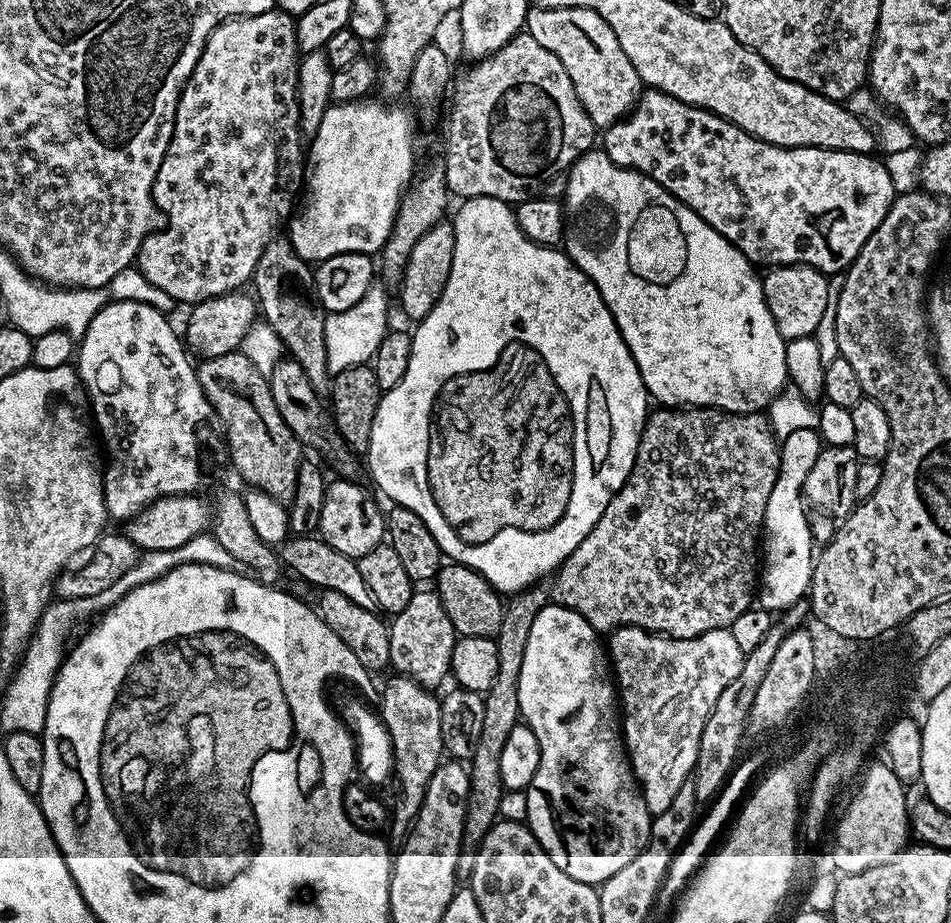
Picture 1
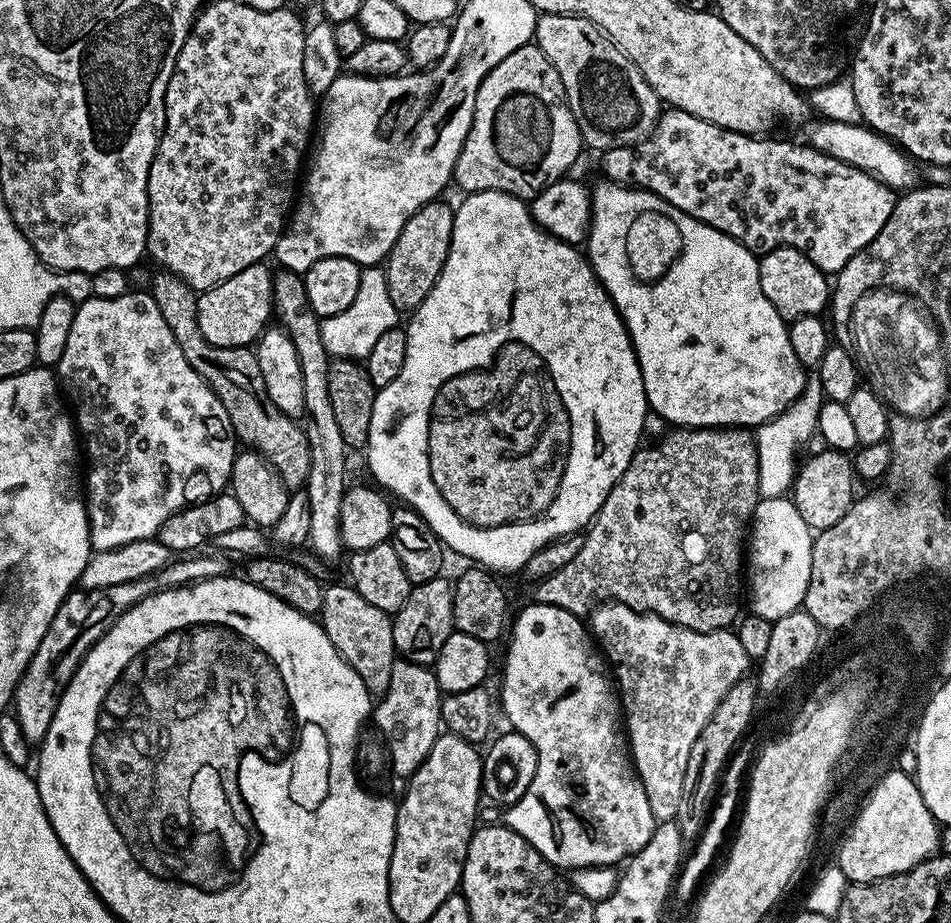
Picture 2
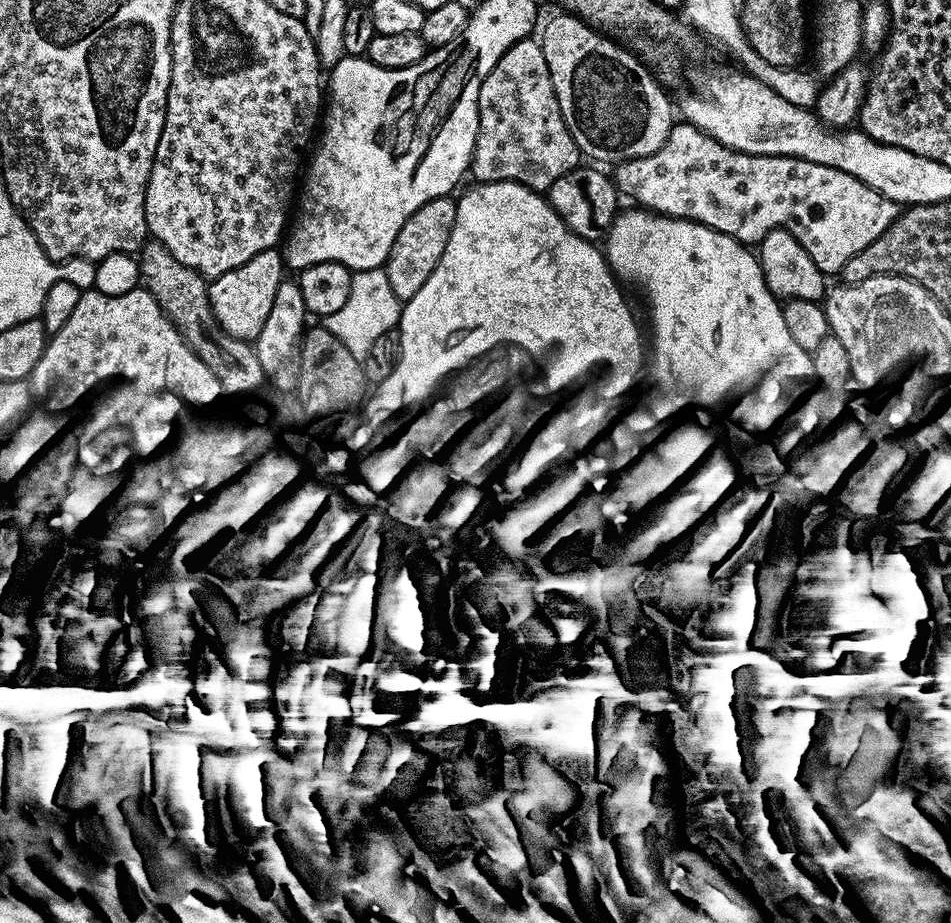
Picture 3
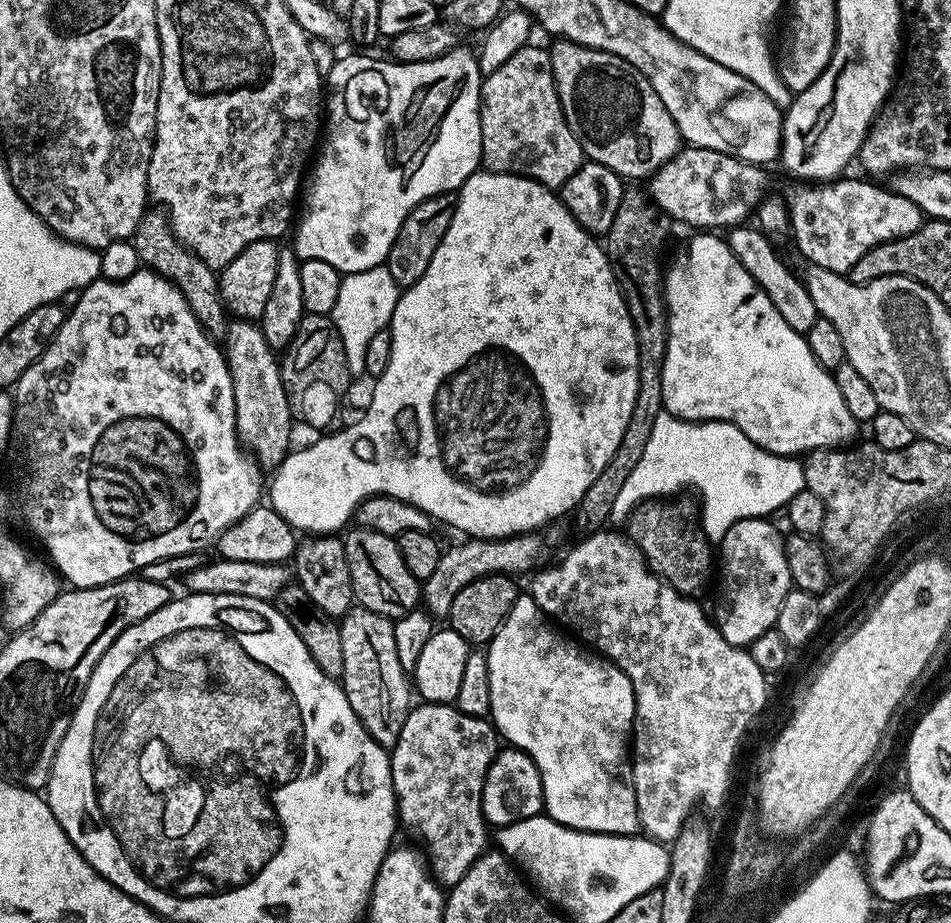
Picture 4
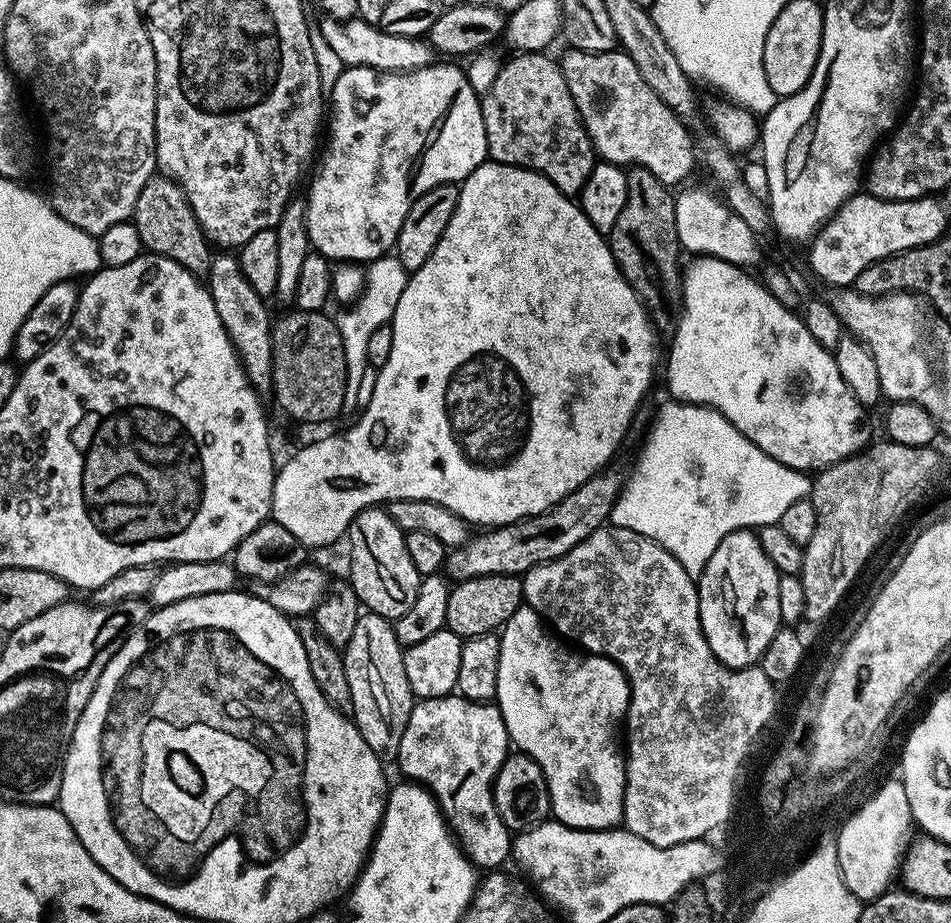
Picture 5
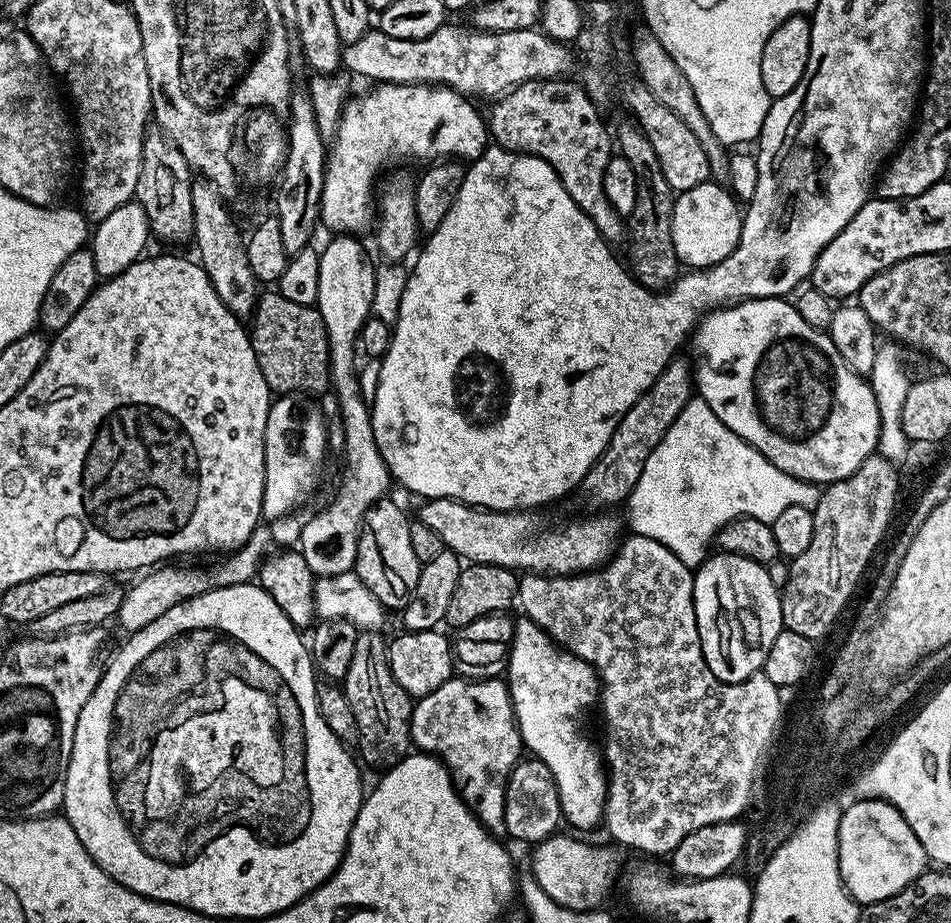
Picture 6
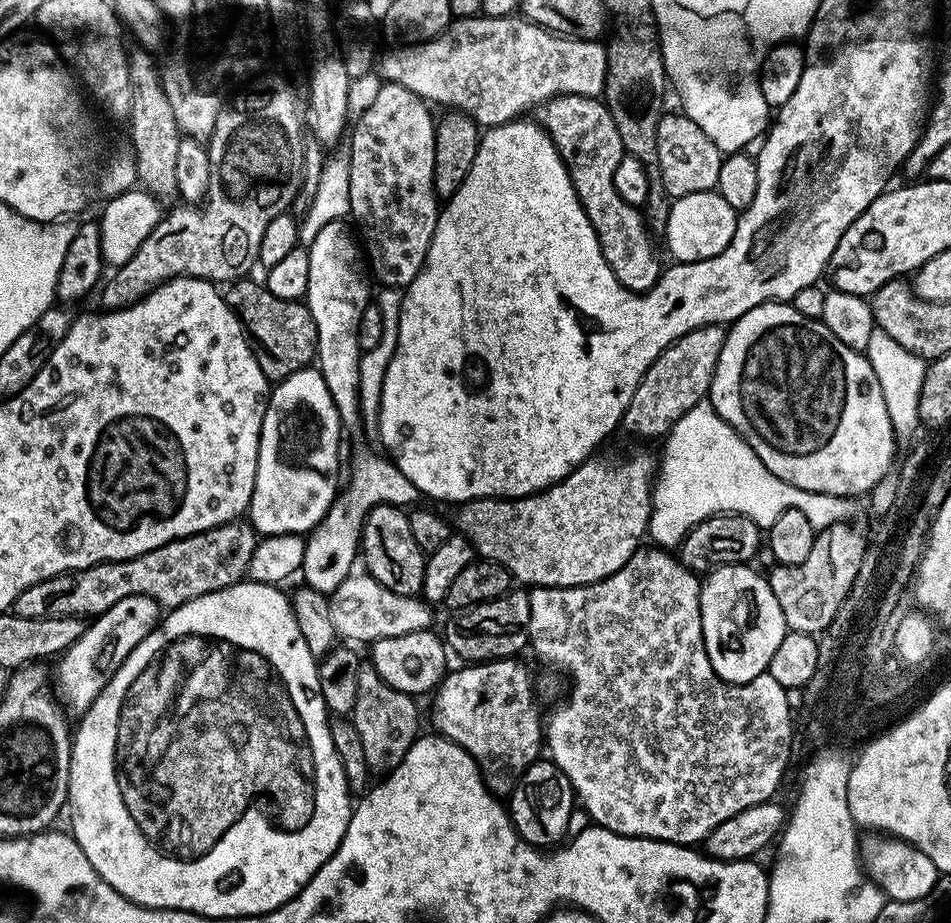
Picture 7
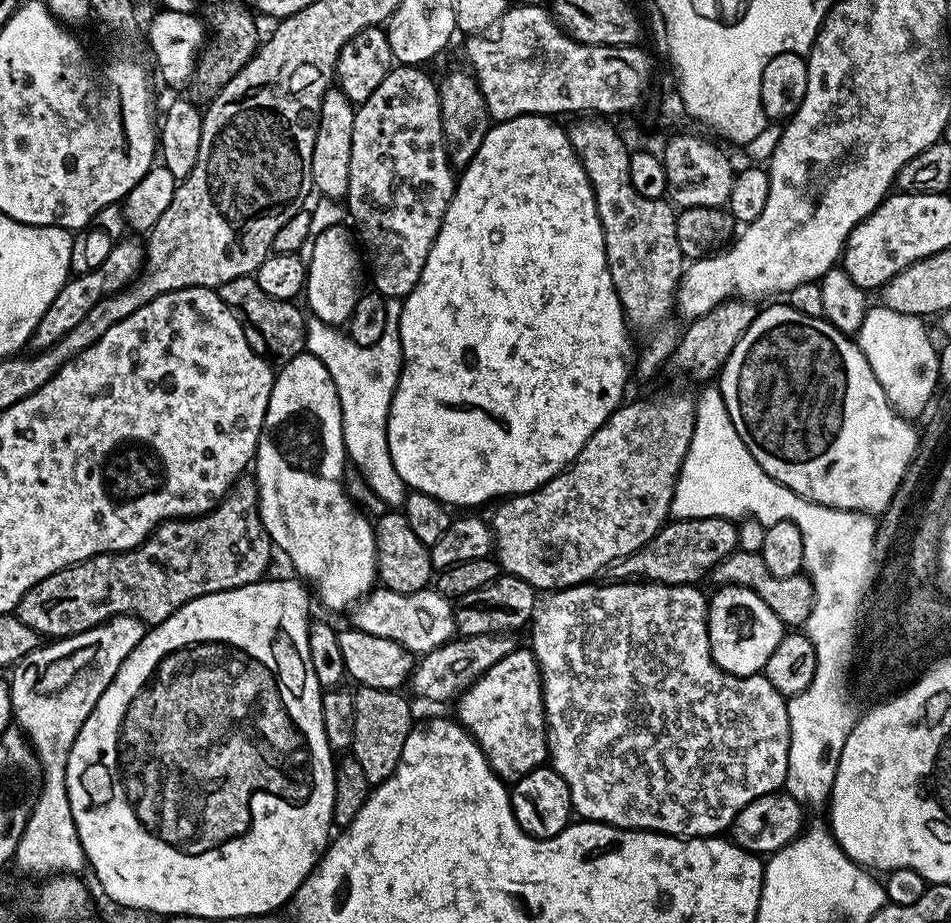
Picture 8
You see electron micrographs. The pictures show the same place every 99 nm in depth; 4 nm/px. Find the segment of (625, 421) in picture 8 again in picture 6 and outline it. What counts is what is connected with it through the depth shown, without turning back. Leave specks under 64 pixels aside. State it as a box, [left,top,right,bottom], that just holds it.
[419,496,621,576]

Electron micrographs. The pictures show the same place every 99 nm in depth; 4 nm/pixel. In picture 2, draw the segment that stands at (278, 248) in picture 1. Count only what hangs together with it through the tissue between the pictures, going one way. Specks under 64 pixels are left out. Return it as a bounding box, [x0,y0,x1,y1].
[272,270,350,560]

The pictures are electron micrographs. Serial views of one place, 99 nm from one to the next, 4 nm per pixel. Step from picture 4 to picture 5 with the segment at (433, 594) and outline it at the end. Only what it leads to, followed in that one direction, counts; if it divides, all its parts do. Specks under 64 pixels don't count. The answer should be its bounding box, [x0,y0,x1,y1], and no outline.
[443,471,626,582]

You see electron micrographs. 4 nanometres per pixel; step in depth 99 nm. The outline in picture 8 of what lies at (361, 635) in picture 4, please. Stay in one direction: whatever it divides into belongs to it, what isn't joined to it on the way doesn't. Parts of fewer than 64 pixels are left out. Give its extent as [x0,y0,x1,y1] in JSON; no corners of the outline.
[350,687,414,786]

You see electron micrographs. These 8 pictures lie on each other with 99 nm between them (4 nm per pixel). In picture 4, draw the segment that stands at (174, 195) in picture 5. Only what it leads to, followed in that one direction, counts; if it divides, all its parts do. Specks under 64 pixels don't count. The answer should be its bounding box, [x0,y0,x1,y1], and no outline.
[131,211,230,338]

